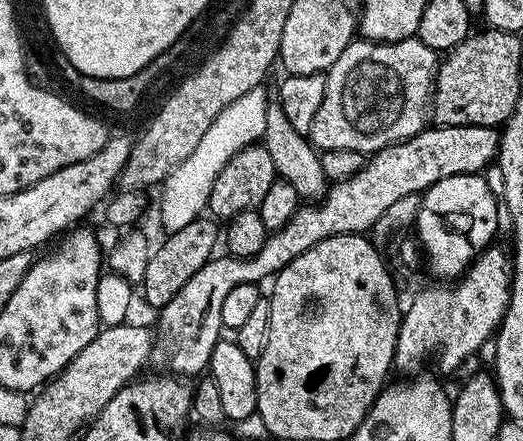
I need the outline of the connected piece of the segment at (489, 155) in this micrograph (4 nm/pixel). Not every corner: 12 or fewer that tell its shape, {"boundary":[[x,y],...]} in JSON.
{"boundary":[[489,125],[425,127],[300,204],[255,257],[216,255],[158,310],[150,364],[191,379],[241,283],[391,204],[484,172]]}

